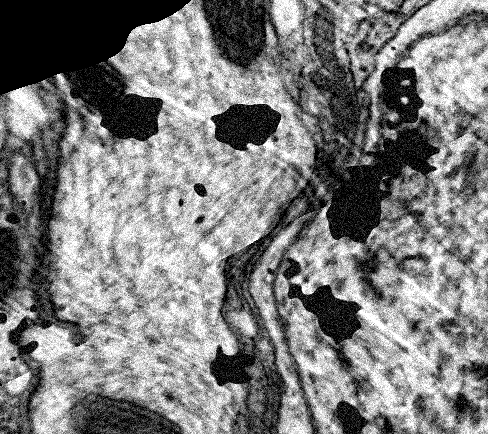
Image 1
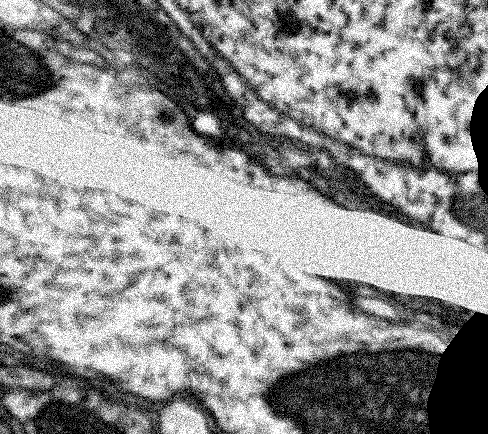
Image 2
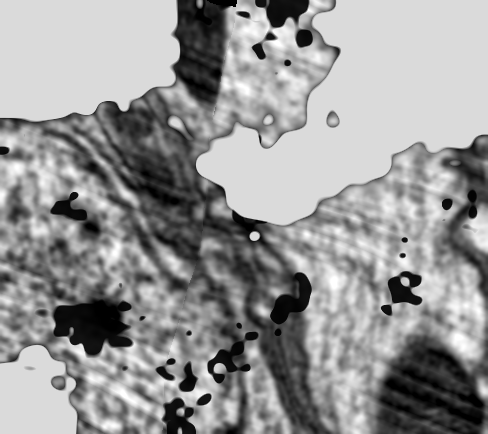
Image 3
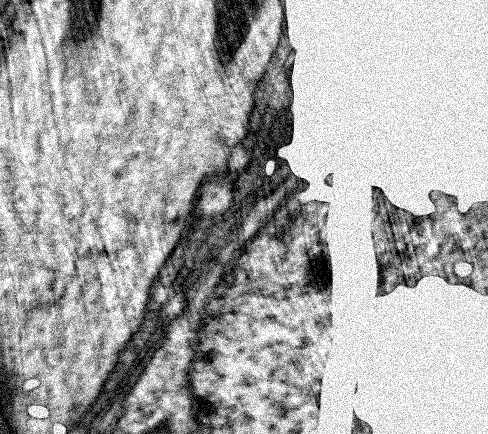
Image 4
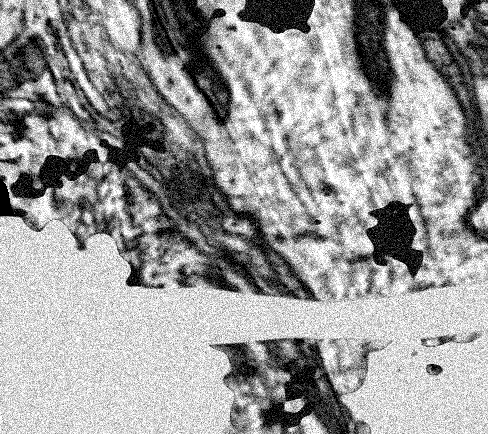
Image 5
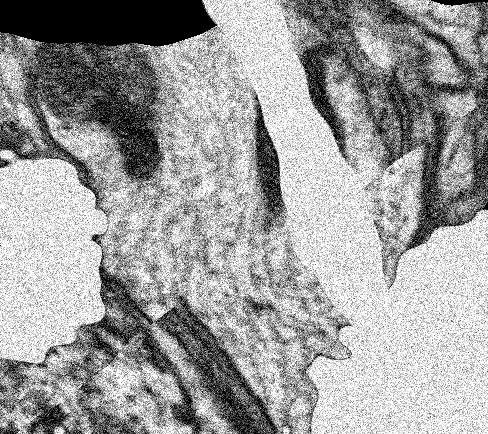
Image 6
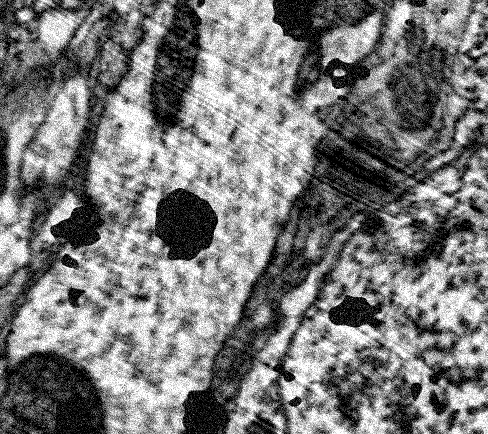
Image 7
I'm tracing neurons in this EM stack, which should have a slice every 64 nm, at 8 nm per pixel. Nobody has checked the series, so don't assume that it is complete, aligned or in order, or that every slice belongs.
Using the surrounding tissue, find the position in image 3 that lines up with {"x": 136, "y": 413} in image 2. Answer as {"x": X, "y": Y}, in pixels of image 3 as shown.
{"x": 487, "y": 177}

